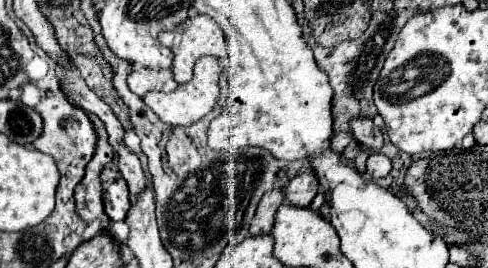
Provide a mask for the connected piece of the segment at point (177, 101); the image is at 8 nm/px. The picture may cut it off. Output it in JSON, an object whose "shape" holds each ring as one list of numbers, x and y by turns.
{"shape":[[200,57,194,65,194,77,192,81,180,85,176,91,172,93,160,93,160,91,152,91,144,95,144,103,168,125,192,125,194,121,202,119,206,113,210,113,218,101,218,93,220,93,220,73,222,73,222,65,218,57]]}

